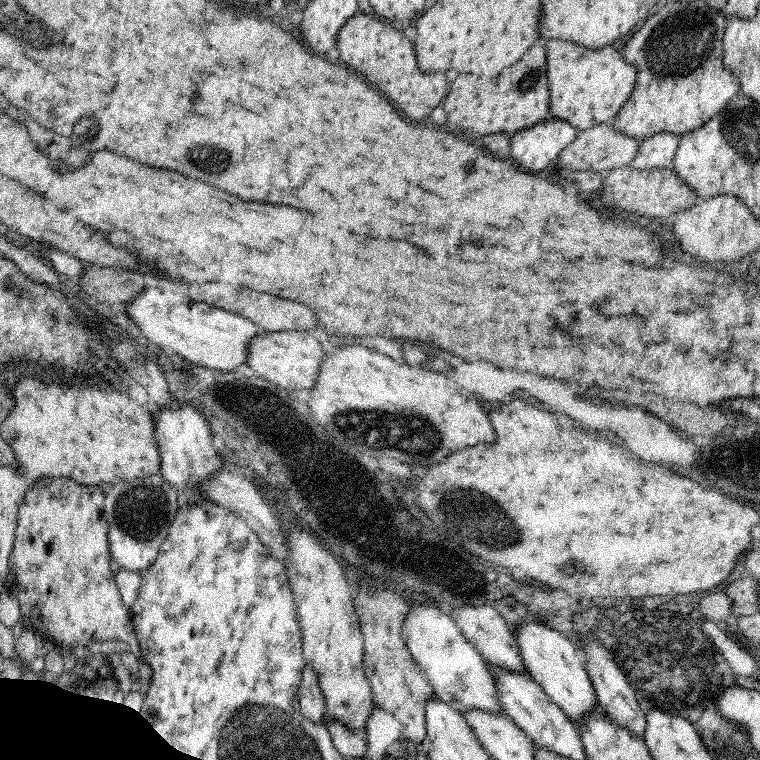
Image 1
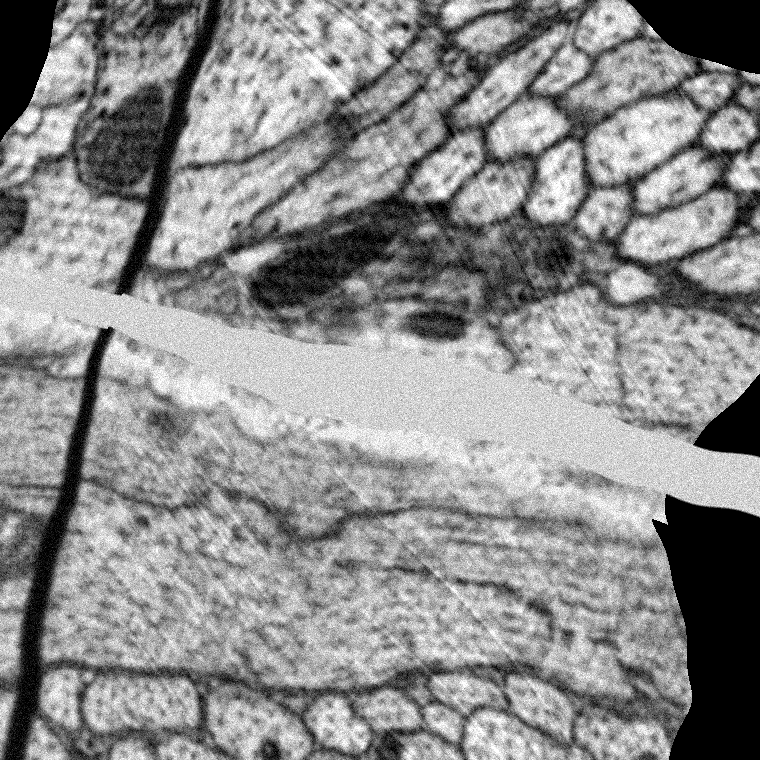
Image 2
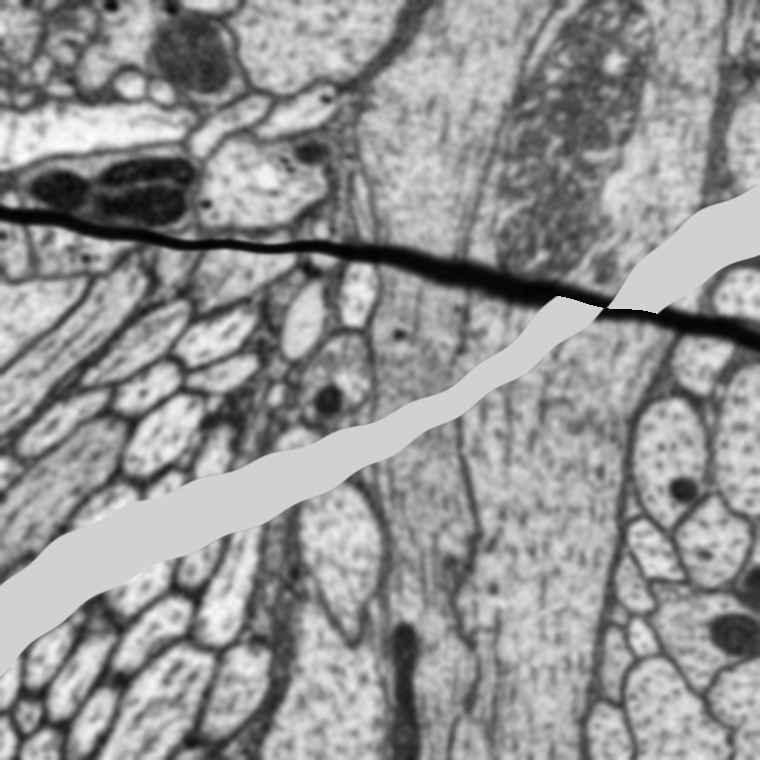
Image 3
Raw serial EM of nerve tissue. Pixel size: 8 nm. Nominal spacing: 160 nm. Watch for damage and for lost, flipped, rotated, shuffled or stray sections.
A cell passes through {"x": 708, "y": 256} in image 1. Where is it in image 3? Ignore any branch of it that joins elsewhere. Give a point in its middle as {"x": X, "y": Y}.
{"x": 609, "y": 743}

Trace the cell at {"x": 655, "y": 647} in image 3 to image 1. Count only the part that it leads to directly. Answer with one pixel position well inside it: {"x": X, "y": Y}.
{"x": 658, "y": 150}

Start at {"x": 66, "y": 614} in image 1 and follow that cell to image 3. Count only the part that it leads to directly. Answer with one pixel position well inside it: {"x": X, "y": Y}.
{"x": 195, "y": 55}

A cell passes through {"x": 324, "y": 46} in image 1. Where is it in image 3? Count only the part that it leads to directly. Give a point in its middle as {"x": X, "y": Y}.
{"x": 739, "y": 292}

